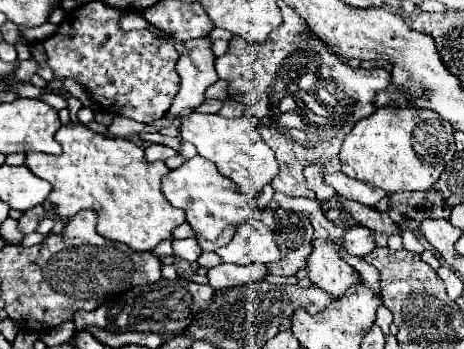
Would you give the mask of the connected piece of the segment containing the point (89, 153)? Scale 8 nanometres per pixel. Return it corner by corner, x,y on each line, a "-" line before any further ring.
76,123
60,127
60,131
56,133
56,141
62,145
60,155
28,153
28,159
26,159
26,167
34,175
52,183
52,191
42,203
46,213
68,219
82,209
90,209
98,217
96,231
100,235
112,241
120,241
134,251
152,251
160,241
174,239
172,231
186,221
186,215
182,209
172,207
160,191
160,181
170,171
164,161
150,163
144,159
144,149
140,149
136,143
128,139
108,139
104,135
90,131
86,125
76,125

